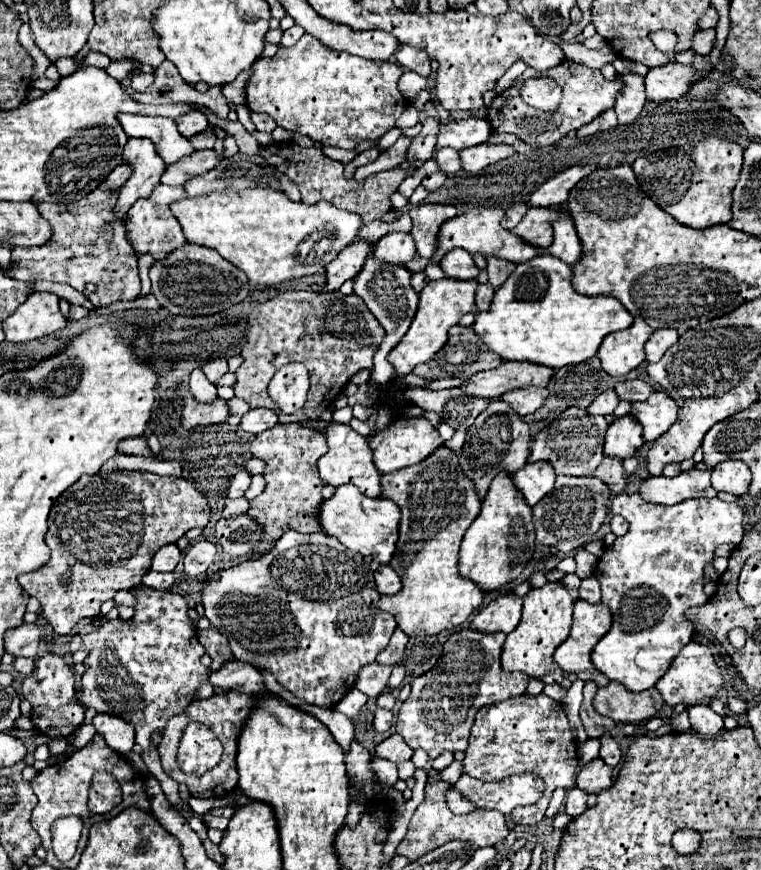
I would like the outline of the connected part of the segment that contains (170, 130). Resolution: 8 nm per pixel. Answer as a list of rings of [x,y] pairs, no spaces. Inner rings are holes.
[[[117,114],[119,124],[131,138],[149,138],[155,144],[157,154],[167,162],[177,162],[193,152],[191,142],[187,142],[175,126],[175,120],[163,116],[145,114]]]

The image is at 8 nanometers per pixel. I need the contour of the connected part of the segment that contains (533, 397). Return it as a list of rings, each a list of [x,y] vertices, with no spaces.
[[[531,386],[531,388],[517,388],[511,392],[505,392],[501,400],[507,402],[519,416],[527,416],[527,414],[533,414],[537,408],[541,408],[547,396],[549,396],[547,388]]]

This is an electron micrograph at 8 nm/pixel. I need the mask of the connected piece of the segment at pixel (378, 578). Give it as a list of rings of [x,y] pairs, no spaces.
[[[379,566],[375,572],[375,582],[379,594],[397,594],[401,590],[401,578],[391,566]]]

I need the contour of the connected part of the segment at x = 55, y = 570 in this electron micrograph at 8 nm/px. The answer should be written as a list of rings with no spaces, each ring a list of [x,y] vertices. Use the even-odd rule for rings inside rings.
[[[109,472],[107,476],[83,476],[71,488],[67,488],[49,514],[49,532],[45,536],[51,548],[51,560],[37,572],[19,578],[29,596],[41,602],[47,622],[51,622],[55,634],[67,636],[85,618],[97,618],[101,604],[111,600],[119,590],[135,590],[143,584],[143,576],[151,568],[155,550],[165,544],[177,542],[191,528],[205,528],[209,522],[207,498],[183,478],[157,476],[151,472]],[[69,572],[69,580],[63,584],[61,576]]]

